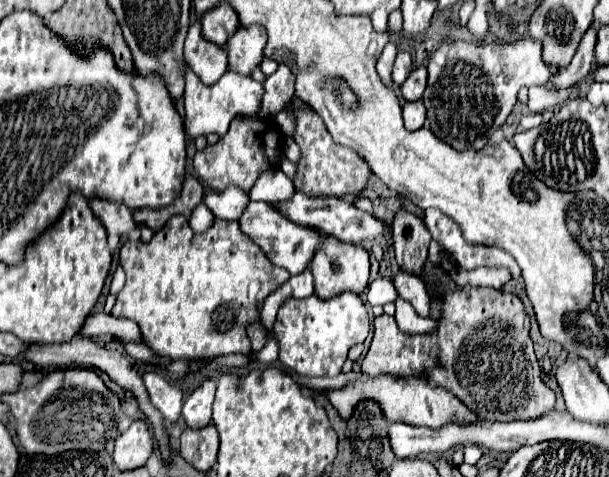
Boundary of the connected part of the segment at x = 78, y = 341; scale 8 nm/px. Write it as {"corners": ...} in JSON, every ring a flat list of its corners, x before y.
{"corners":[[76,334,72,338,72,342,64,342,64,344,26,344,24,346,24,354,20,354,20,358,24,360,30,360,34,364,40,364,40,366,70,366,70,364,76,364,76,366,88,366,88,368,98,368,98,370,104,370,114,382,118,382,122,388,134,392,142,412,150,418,150,422,154,424,154,432,156,432,156,438,158,438,158,444,160,444,160,452,162,452,162,458,168,460,170,456,170,444,168,444,168,438,162,430,162,414,152,406,152,402,148,400,148,392,144,388,144,382,140,378,140,374,132,368,132,362,128,356,124,356,122,352,118,350,108,350,108,348,102,348,98,346,92,338,88,336,82,336,82,334]]}

